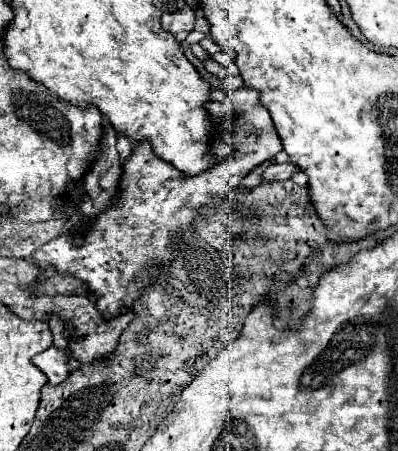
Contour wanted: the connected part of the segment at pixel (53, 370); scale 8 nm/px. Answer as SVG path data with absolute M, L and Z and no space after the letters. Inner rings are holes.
M55 346L35 355L32 358L32 363L42 372L45 372L51 386L61 384L69 374L67 372L67 356L63 354L63 350L57 350Z

